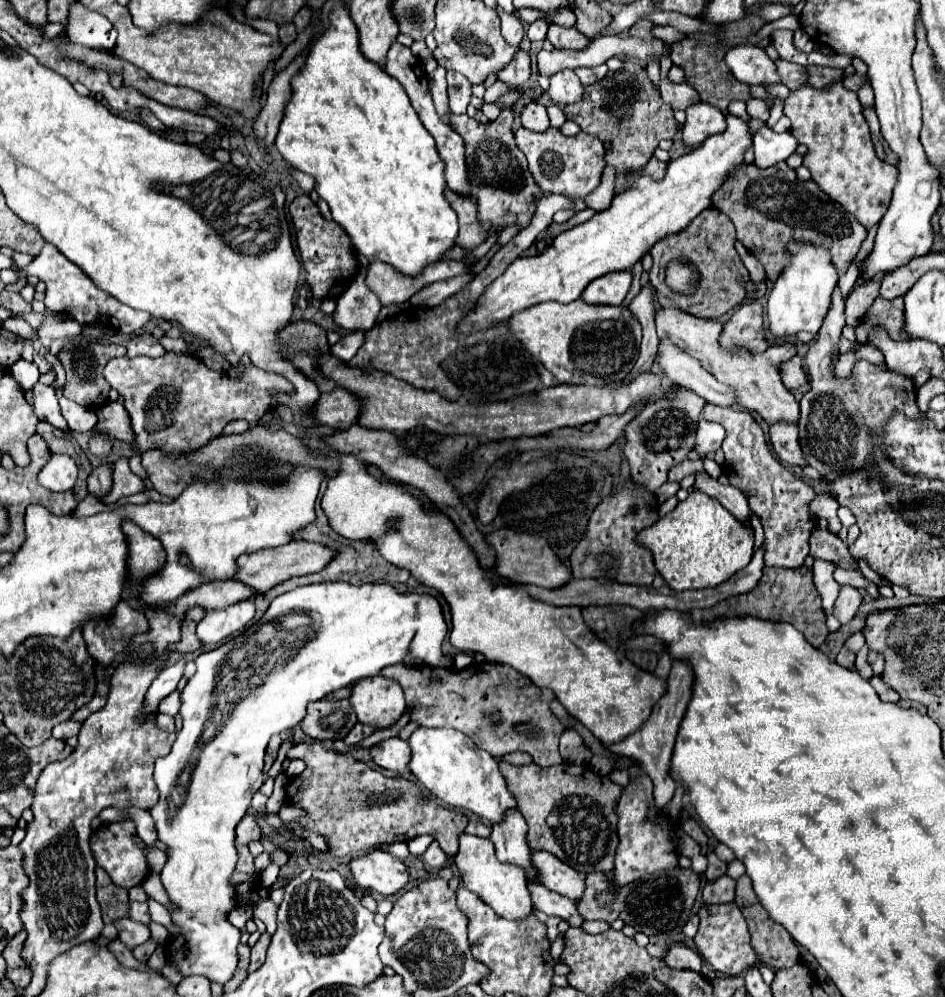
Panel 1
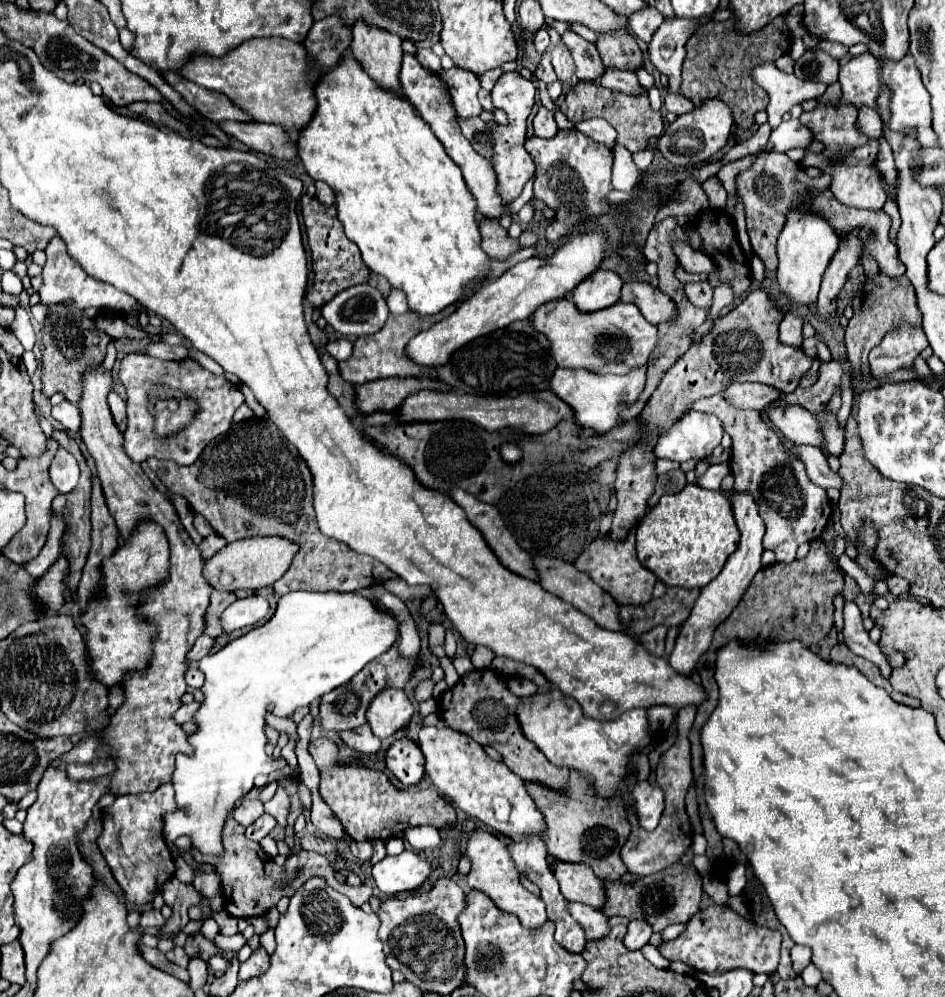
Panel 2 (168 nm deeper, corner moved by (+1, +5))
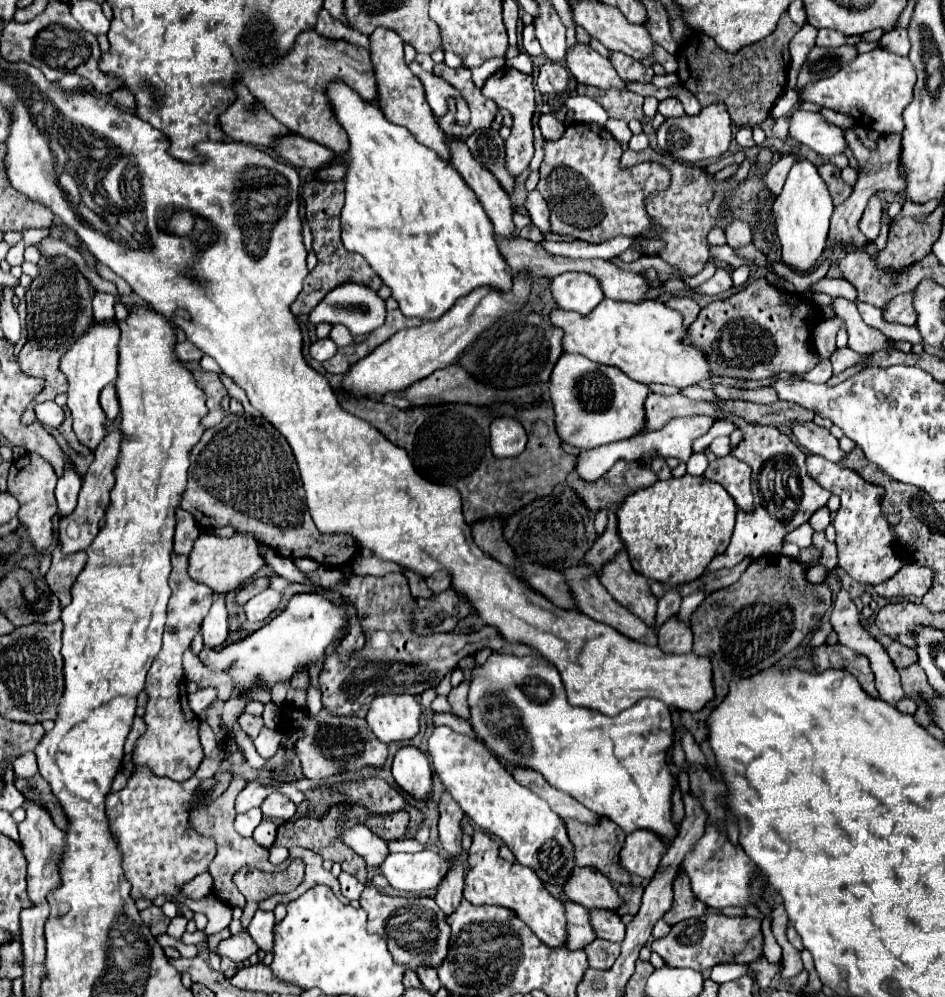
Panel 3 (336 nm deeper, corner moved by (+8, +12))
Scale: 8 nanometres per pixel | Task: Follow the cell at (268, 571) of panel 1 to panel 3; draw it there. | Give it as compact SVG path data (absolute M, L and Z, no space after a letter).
M236 532L232 538L200 534L200 538L194 544L194 550L190 552L188 574L196 582L210 586L216 594L228 594L232 590L236 590L244 580L252 578L258 570L262 570L266 566L262 548L264 548L264 544L258 542L250 532Z

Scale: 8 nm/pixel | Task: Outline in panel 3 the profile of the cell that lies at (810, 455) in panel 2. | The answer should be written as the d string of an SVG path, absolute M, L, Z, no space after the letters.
M816 454L806 456L806 468L808 474L822 488L830 490L832 494L838 494L842 500L842 506L834 518L834 528L838 532L836 538L838 566L846 570L854 580L862 584L874 584L874 586L888 580L894 572L898 572L902 568L902 560L896 558L896 552L892 548L894 536L880 512L880 498L884 496L884 490L880 486L862 480L856 472L842 468L840 464L834 464L830 460L824 460L822 456Z

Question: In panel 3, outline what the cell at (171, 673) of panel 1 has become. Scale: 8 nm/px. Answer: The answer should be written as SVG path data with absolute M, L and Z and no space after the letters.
M218 596L208 612L208 616L202 620L202 640L204 646L208 648L216 648L222 646L224 640L228 638L228 612L224 606L224 596Z

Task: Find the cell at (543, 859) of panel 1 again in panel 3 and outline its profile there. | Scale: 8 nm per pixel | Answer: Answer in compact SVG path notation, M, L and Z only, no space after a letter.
M576 866L566 884L564 884L564 894L592 910L592 908L604 908L604 910L616 910L620 906L620 898L618 892L614 888L614 884L596 868L588 868L588 866Z

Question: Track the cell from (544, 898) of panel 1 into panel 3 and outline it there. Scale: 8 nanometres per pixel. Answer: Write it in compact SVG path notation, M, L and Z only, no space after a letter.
M600 908L590 910L590 924L598 938L604 938L610 942L620 942L626 932L626 926L622 924L622 920L616 912L600 910Z

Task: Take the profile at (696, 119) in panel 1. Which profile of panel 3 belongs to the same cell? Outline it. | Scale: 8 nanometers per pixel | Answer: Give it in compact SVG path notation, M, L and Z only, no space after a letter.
M714 102L700 110L698 116L680 116L680 118L666 118L662 126L656 130L658 152L664 156L672 156L682 162L700 162L708 158L720 158L732 140L730 130L730 116L722 102Z

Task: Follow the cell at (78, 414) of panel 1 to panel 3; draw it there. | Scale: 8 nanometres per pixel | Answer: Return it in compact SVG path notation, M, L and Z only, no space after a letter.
M56 402L36 404L34 412L36 412L38 422L42 422L46 426L52 426L52 428L58 428L62 424L62 420L64 420L64 410Z

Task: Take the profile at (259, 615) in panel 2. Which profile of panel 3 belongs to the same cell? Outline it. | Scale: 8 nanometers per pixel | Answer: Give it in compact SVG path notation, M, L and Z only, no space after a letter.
M264 590L260 594L256 594L252 600L248 600L244 604L244 614L250 622L260 622L260 620L266 620L276 608L278 608L278 602L280 602L280 592L274 592L274 590Z

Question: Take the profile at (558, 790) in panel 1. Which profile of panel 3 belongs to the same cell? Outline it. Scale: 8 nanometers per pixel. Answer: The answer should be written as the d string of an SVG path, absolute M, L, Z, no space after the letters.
M600 816L596 824L584 824L578 820L562 820L566 830L568 830L568 838L574 846L574 858L578 866L592 866L596 870L600 870L604 876L608 876L614 884L630 884L630 874L622 868L620 860L618 860L618 846L622 848L626 834L606 816Z

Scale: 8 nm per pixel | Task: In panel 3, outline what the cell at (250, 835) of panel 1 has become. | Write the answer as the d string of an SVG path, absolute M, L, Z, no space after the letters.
M248 782L246 788L238 794L236 798L236 812L242 814L242 812L248 812L250 808L256 808L262 804L262 800L272 792L272 788L264 788L256 782Z

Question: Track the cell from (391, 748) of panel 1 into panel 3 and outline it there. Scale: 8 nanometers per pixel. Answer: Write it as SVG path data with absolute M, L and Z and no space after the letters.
M402 746L392 758L392 776L402 790L414 798L426 798L432 790L432 770L428 756L414 746Z

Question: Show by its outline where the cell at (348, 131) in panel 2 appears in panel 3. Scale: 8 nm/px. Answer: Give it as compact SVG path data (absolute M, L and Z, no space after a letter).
M332 80L326 88L326 96L350 142L350 148L340 156L340 162L346 166L342 244L346 250L358 252L366 258L382 282L392 290L402 314L436 320L460 296L478 286L508 290L512 276L506 272L506 262L496 248L492 222L456 168L450 162L440 160L440 156L428 146L422 146L404 126L388 122L378 104L368 104L342 80Z

